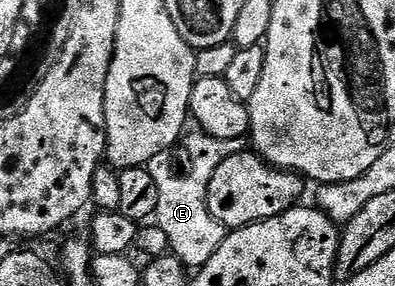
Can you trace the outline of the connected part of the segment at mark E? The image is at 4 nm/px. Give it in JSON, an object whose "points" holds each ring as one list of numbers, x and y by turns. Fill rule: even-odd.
{"points":[[204,133,196,134,184,138,185,147,183,151,176,153,176,162,171,162,168,154,162,153,152,156,147,163,159,188,154,224,163,229,168,237,170,250,189,269,204,267,227,234,227,229,211,217,206,205,205,187,209,185,215,169,227,157,244,151,247,147,245,139,221,139]]}

